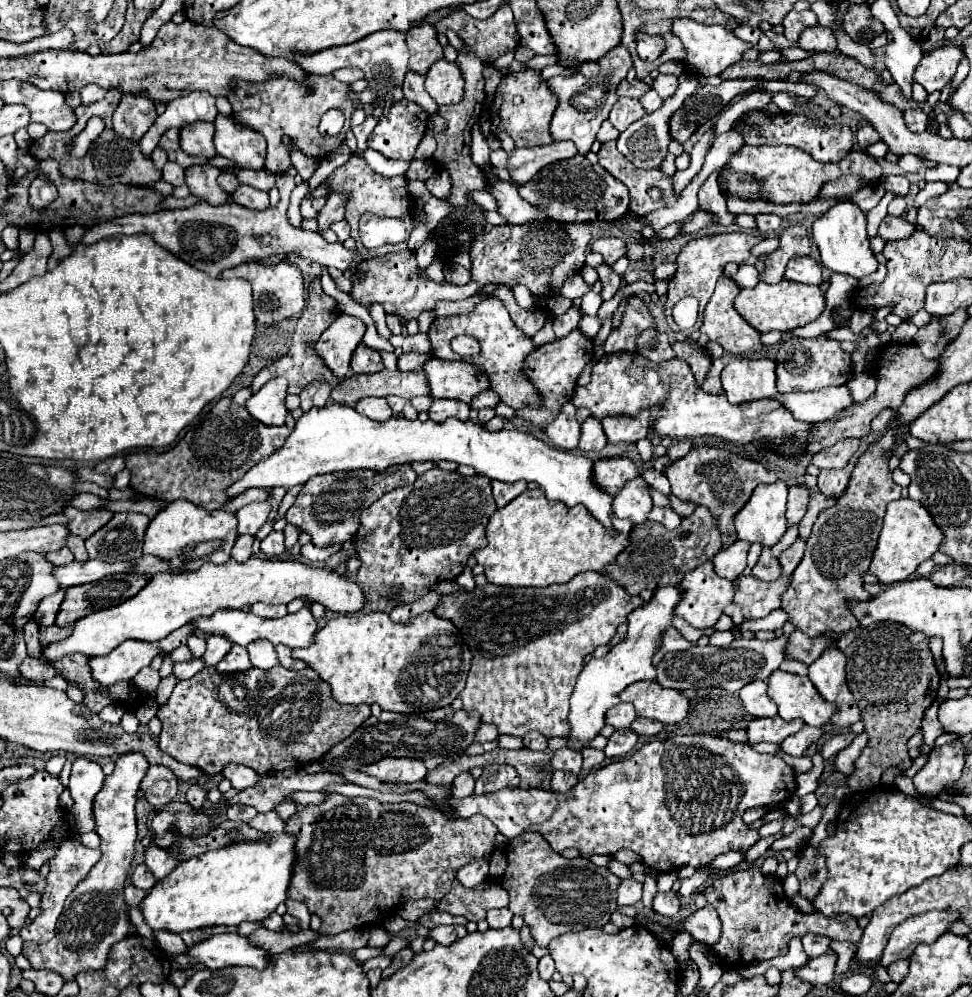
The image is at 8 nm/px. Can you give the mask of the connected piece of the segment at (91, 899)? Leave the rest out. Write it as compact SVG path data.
M125 753L115 761L115 771L105 779L103 789L95 797L93 811L97 821L97 835L101 839L103 857L89 871L87 879L75 887L67 897L67 903L59 915L55 937L47 943L23 943L23 955L29 959L33 969L49 969L59 973L65 981L75 979L79 971L101 969L107 963L107 953L111 945L129 935L129 913L123 895L125 879L131 869L135 855L135 801L139 783L145 777L149 763L141 753Z

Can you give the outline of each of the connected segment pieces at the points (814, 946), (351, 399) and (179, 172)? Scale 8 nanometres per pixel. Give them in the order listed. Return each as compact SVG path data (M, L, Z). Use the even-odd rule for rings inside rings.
M807 933L801 941L803 941L805 953L807 953L809 957L817 957L817 955L825 953L825 951L829 949L829 943L831 943L831 939L821 937L821 935L813 935L813 933Z
M383 369L371 375L347 377L331 391L331 399L341 405L355 405L363 397L389 397L389 395L399 395L403 399L429 395L429 381L421 369L409 373L403 373L399 369L395 371Z
M167 161L165 167L163 167L163 179L169 181L171 185L175 185L175 187L183 185L183 183L185 183L185 181L183 181L183 167L177 165L177 163Z

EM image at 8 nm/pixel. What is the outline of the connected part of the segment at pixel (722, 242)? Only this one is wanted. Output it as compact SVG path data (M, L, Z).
M723 233L723 235L707 235L701 239L693 239L689 241L683 251L677 257L677 271L668 281L668 295L664 306L664 315L670 328L674 332L679 332L679 328L672 316L672 308L677 301L681 301L687 295L693 295L695 299L699 299L699 320L695 323L692 331L699 330L703 323L704 308L715 289L717 279L723 275L723 267L733 261L733 263L747 263L747 259L751 257L751 247L755 243L759 243L761 237L759 235L747 235L747 233Z

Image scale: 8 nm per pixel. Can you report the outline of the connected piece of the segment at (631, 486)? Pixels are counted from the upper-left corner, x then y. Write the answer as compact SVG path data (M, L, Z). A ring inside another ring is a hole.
M635 477L631 479L623 491L619 491L613 497L613 513L619 519L633 519L635 523L643 523L647 519L647 511L651 511L653 501L649 495L649 485L641 479Z

